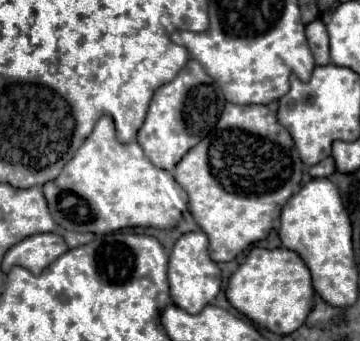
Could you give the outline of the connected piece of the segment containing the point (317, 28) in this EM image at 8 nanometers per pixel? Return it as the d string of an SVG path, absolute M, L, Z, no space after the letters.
M315 20L307 26L307 40L309 40L309 48L315 56L315 64L317 66L327 66L331 62L329 56L329 34L327 34L327 26L323 24L323 20Z

